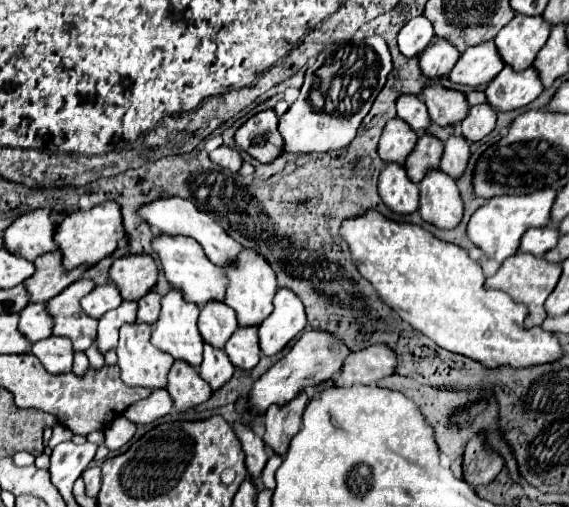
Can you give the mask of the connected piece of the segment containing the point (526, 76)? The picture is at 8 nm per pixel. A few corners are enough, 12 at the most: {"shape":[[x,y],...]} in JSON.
{"shape":[[505,66],[485,88],[497,110],[527,106],[541,92],[531,66]]}

